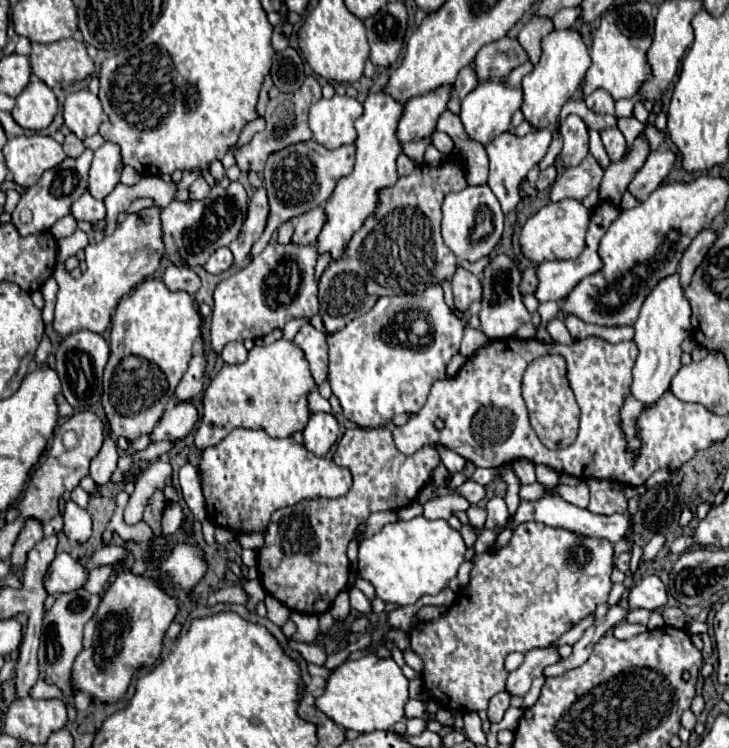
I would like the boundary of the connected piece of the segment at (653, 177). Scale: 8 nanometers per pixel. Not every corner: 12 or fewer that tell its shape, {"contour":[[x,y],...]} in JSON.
{"contour":[[650,152],[628,192],[644,202],[670,174],[676,156]]}

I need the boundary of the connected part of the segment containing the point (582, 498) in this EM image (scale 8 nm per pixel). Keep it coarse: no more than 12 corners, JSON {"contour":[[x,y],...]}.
{"contour":[[556,486],[548,494],[560,494],[566,502],[586,508],[588,486]]}

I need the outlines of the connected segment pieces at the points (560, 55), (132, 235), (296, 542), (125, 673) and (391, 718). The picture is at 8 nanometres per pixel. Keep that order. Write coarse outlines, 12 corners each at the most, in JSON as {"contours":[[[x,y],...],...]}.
{"contours":[[[574,30],[550,32],[524,76],[532,130],[556,124],[590,68]],[[158,206],[84,250],[78,280],[54,270],[52,326],[102,334],[118,300],[158,270]],[[348,428],[354,484],[272,514],[264,590],[302,614],[348,588],[346,548],[372,512],[412,504],[440,464],[388,428]],[[116,570],[72,684],[120,700],[150,668],[178,600]],[[374,652],[342,662],[316,708],[356,732],[404,718],[408,678]]]}

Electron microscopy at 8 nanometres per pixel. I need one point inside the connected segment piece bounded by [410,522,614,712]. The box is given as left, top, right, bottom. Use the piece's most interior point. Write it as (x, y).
(525, 596)

